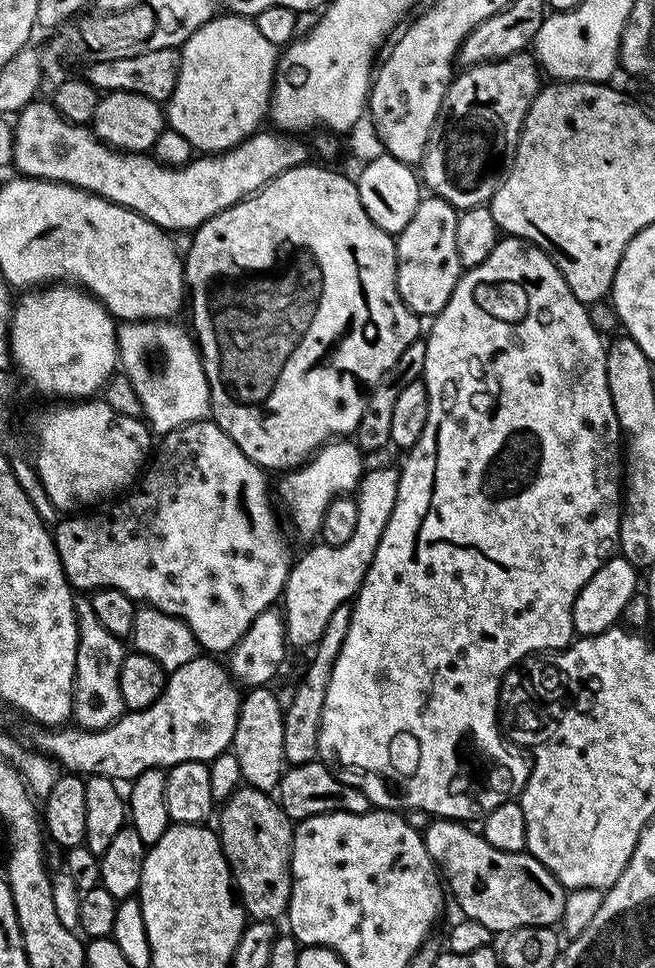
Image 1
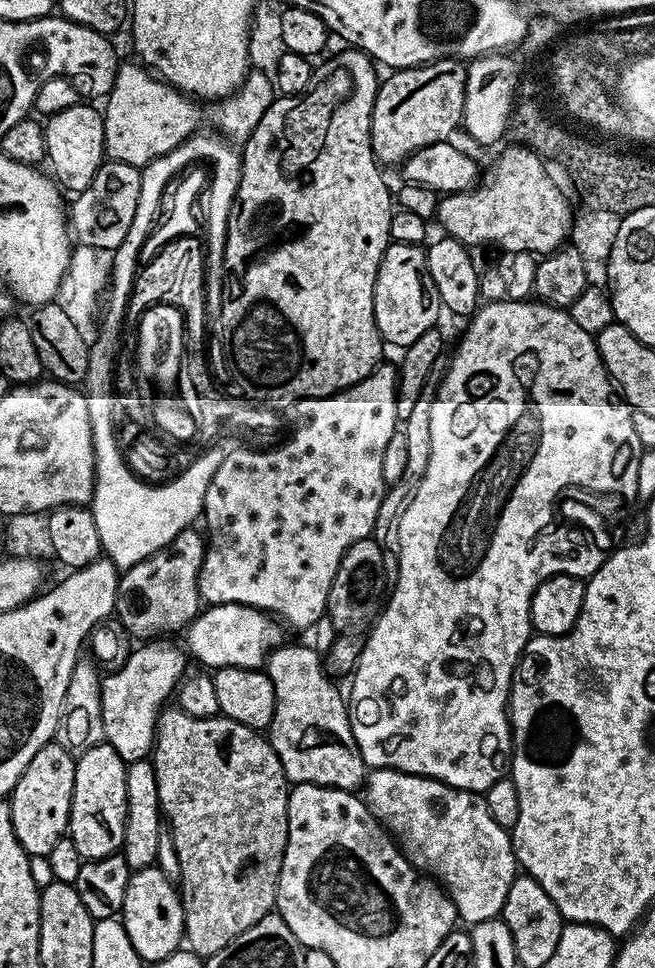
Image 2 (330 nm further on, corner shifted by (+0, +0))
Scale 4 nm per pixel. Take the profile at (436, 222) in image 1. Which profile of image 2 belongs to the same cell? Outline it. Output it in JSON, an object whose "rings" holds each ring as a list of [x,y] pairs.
{"rings":[[[392,242],[382,254],[374,282],[374,322],[385,345],[397,344],[397,349],[406,349],[410,342],[414,342],[414,338],[437,327],[436,319],[442,313],[442,305],[434,290],[424,253],[421,245]]]}

